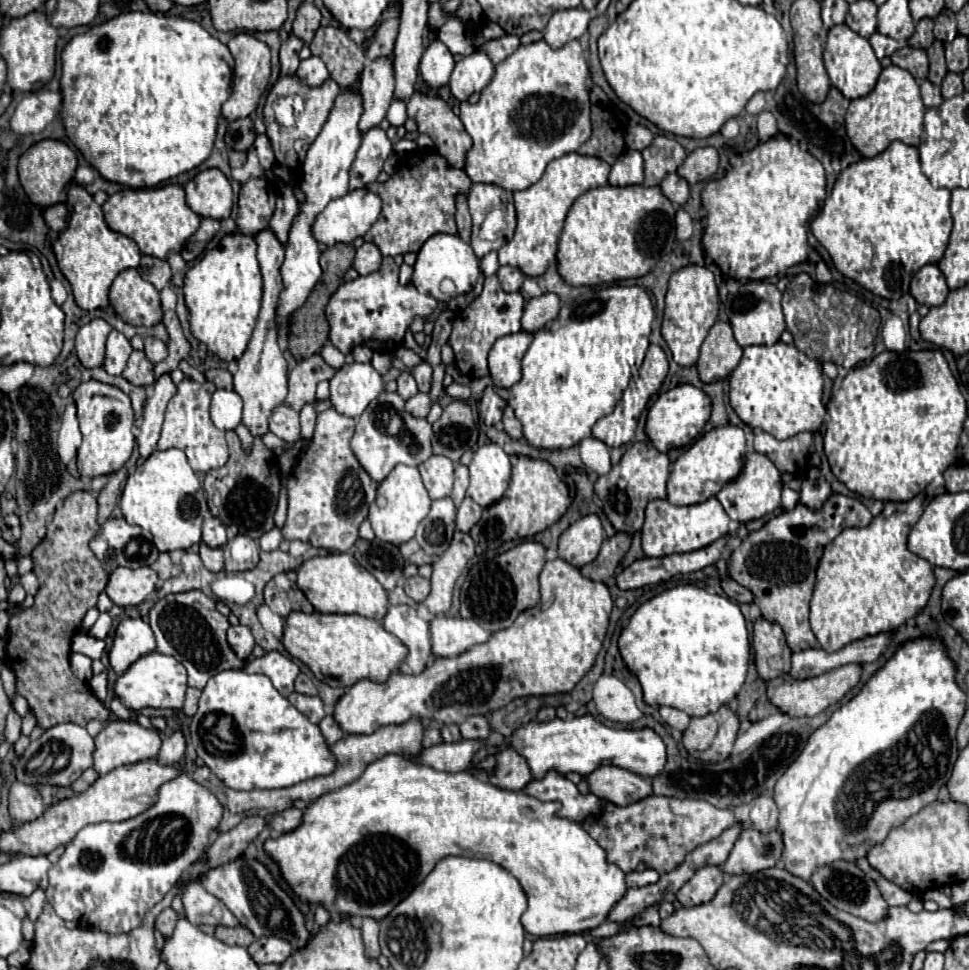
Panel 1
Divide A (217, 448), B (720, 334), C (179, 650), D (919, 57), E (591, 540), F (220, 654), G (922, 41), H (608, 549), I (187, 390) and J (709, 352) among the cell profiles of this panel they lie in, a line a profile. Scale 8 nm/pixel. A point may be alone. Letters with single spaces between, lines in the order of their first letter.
A I
B J
C F
D
E
G
H

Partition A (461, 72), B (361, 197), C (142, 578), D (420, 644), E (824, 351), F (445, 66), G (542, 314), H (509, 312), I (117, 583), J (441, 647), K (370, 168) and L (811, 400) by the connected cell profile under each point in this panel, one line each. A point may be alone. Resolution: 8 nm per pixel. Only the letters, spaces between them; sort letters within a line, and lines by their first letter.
A
B
C I
D
E
F
G
H
J
K
L

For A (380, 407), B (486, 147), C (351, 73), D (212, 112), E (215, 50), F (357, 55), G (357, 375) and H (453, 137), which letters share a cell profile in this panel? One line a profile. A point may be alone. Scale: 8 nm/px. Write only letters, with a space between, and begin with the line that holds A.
A
B
C F
D E
G
H

